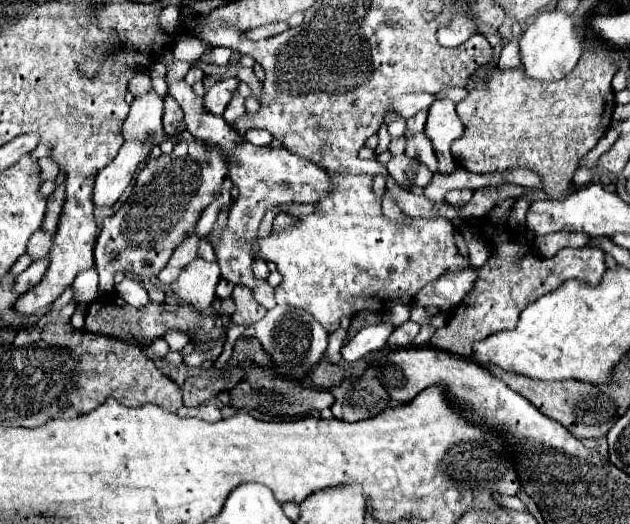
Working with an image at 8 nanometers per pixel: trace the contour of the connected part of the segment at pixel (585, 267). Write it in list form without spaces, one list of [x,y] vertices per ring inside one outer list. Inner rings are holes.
[[[507,198],[487,212],[479,230],[491,248],[489,260],[477,270],[477,280],[473,290],[457,306],[457,314],[451,314],[449,322],[441,328],[441,336],[433,336],[429,342],[439,348],[461,356],[473,354],[473,342],[485,340],[487,336],[499,330],[511,330],[517,324],[519,314],[539,296],[553,292],[567,280],[581,280],[583,284],[597,286],[603,280],[607,270],[605,254],[601,248],[567,248],[559,250],[555,258],[539,258],[527,244],[521,244],[519,238],[507,228],[509,214],[517,200]],[[507,250],[507,252],[505,252]]]

